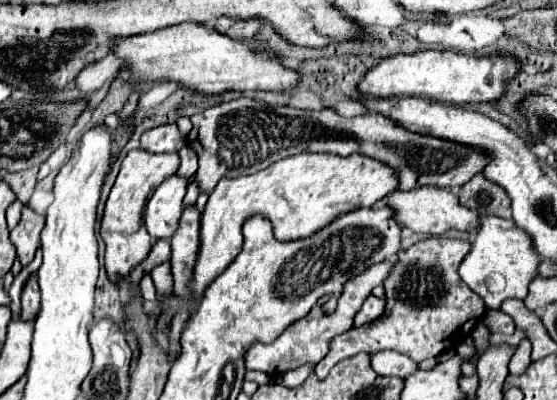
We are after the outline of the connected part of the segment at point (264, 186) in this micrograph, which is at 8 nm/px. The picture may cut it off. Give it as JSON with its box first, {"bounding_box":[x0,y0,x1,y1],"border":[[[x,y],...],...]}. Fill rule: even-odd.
{"bounding_box":[157,152,395,336],"border":[[[303,152],[279,160],[251,176],[241,176],[235,180],[221,178],[205,204],[205,212],[201,214],[199,250],[189,282],[191,298],[179,298],[173,292],[163,296],[161,316],[157,318],[157,334],[169,336],[175,314],[185,306],[197,306],[205,288],[235,260],[243,246],[243,222],[251,216],[261,214],[269,218],[275,232],[273,236],[279,242],[293,242],[313,236],[315,232],[329,226],[329,222],[347,212],[353,212],[355,208],[371,208],[395,188],[395,172],[379,160],[367,158],[363,154],[343,158],[337,154]]]}

